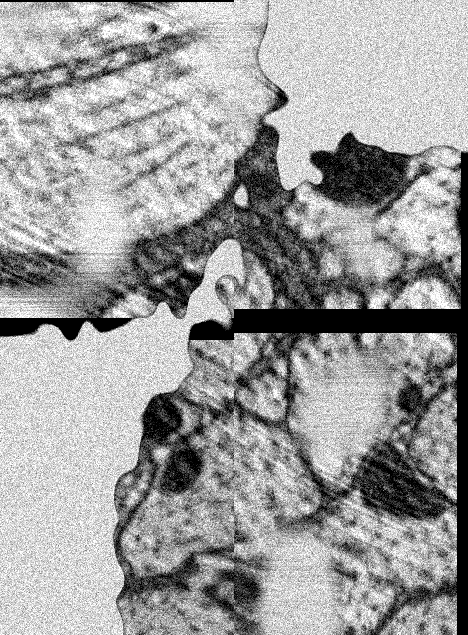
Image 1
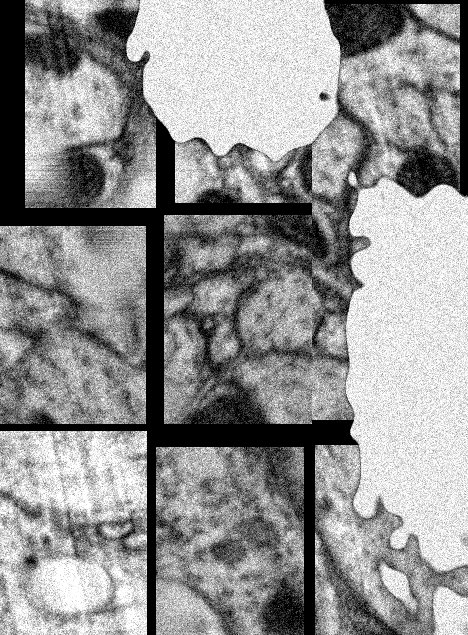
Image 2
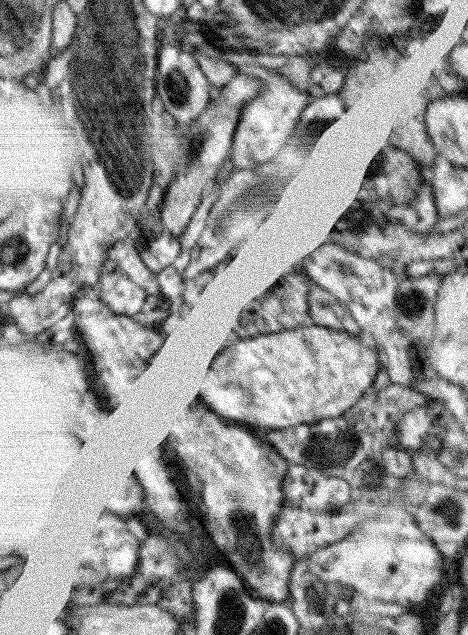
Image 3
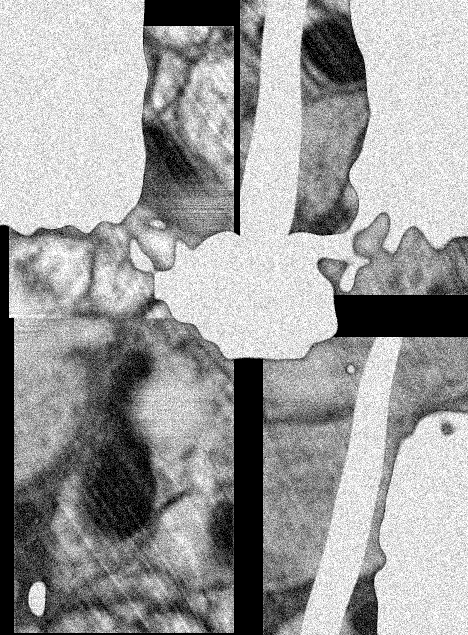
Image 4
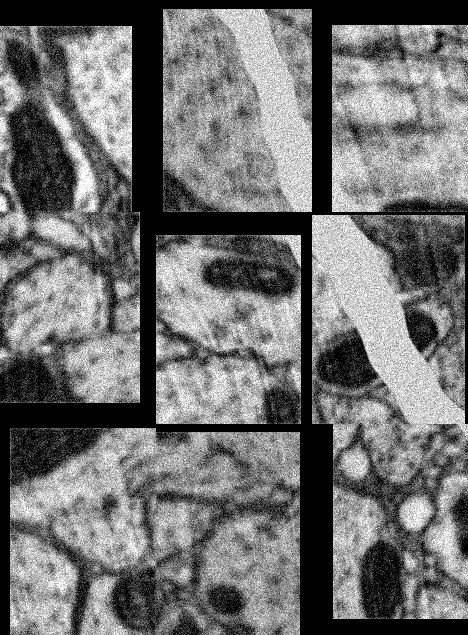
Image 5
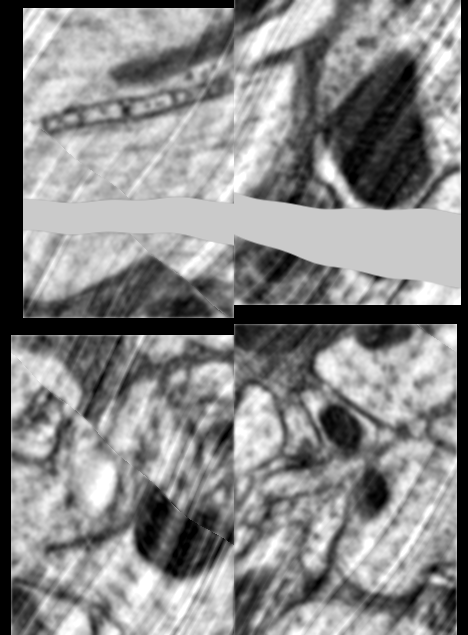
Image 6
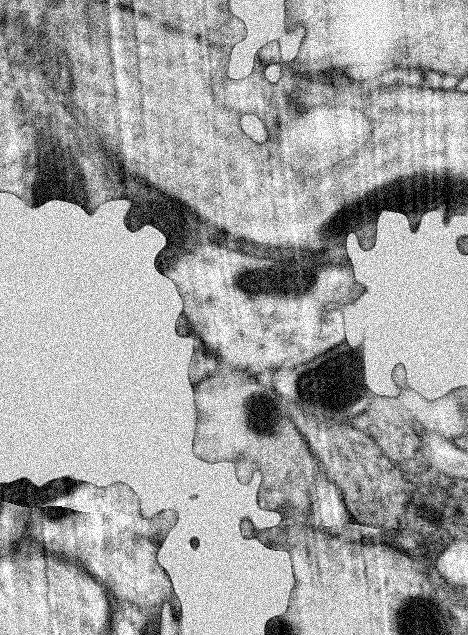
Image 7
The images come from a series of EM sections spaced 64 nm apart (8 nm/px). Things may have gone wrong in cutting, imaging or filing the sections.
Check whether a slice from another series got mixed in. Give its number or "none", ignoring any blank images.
3

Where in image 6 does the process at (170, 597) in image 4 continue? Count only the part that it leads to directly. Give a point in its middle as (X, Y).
(162, 345)

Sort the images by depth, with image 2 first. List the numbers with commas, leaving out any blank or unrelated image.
2, 7, 5, 4, 1, 6

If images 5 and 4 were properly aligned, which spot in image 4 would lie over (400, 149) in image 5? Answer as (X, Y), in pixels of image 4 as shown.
(285, 508)

